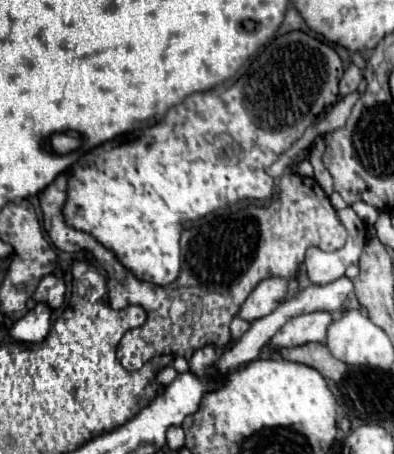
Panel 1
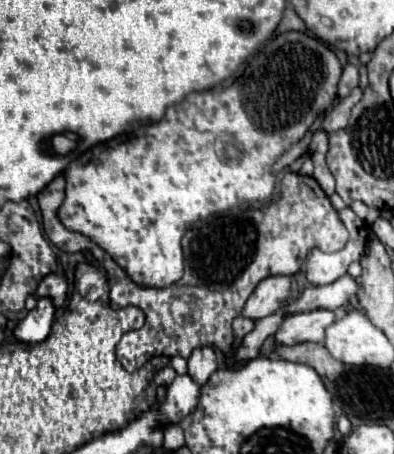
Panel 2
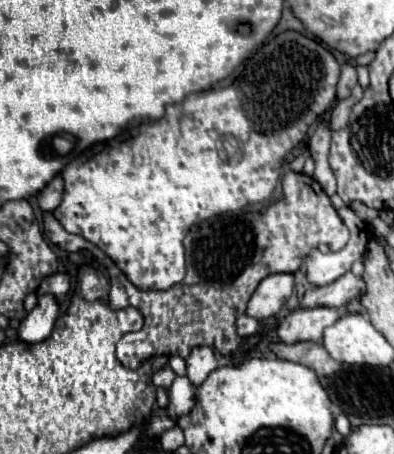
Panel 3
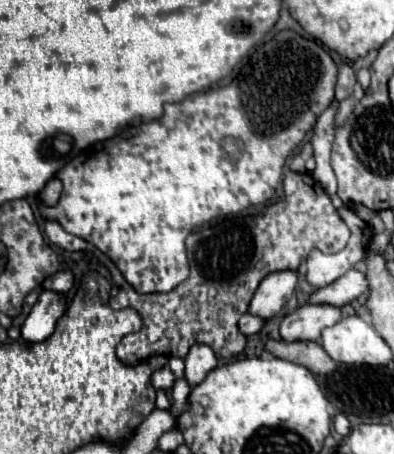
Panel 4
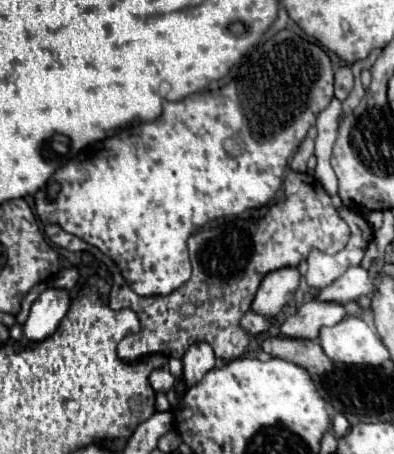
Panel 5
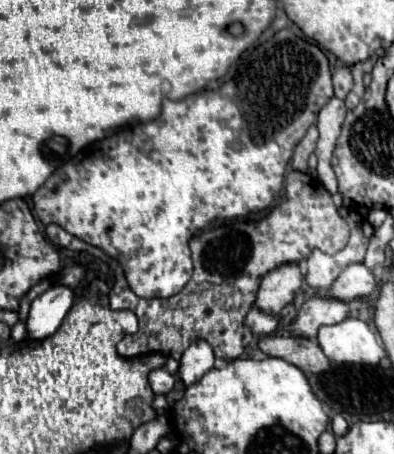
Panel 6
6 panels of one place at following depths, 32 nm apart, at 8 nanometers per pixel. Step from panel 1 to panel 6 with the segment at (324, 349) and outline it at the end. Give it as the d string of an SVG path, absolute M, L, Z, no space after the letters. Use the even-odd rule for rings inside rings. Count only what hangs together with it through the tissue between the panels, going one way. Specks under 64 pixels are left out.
M266 336L258 346L264 354L288 360L306 374L322 374L322 370L330 370L330 360L324 356L316 340L302 336Z

